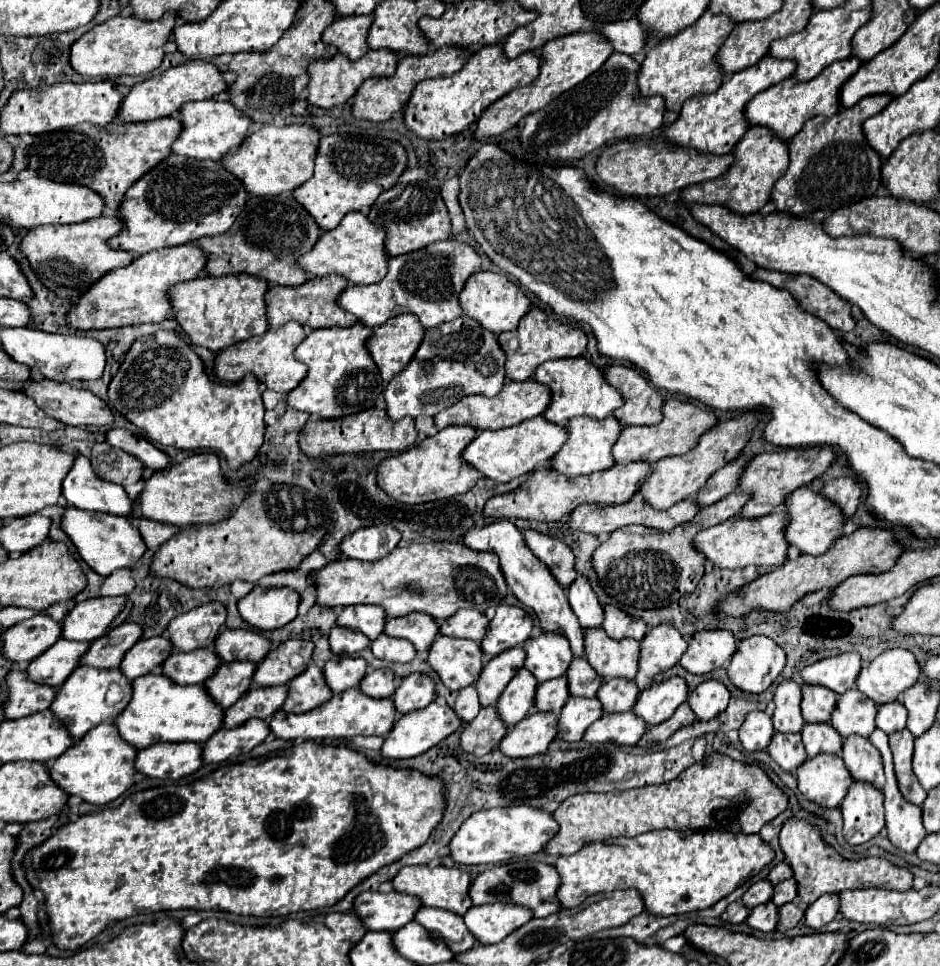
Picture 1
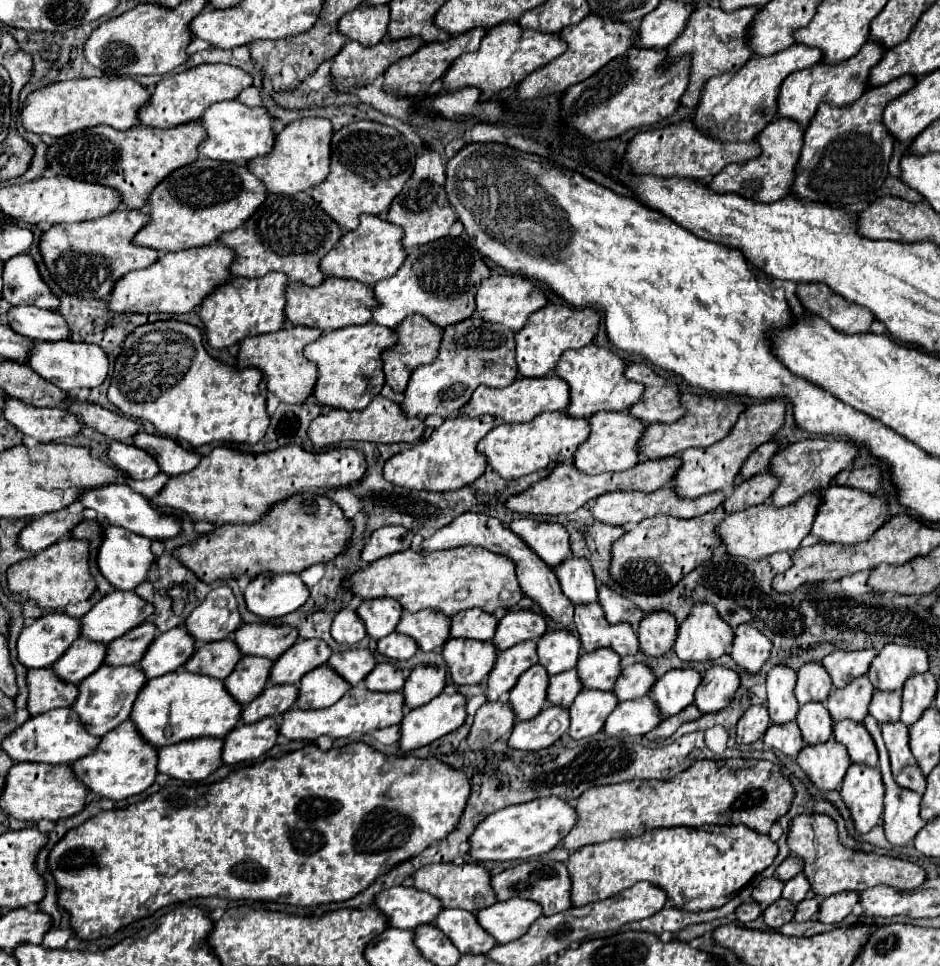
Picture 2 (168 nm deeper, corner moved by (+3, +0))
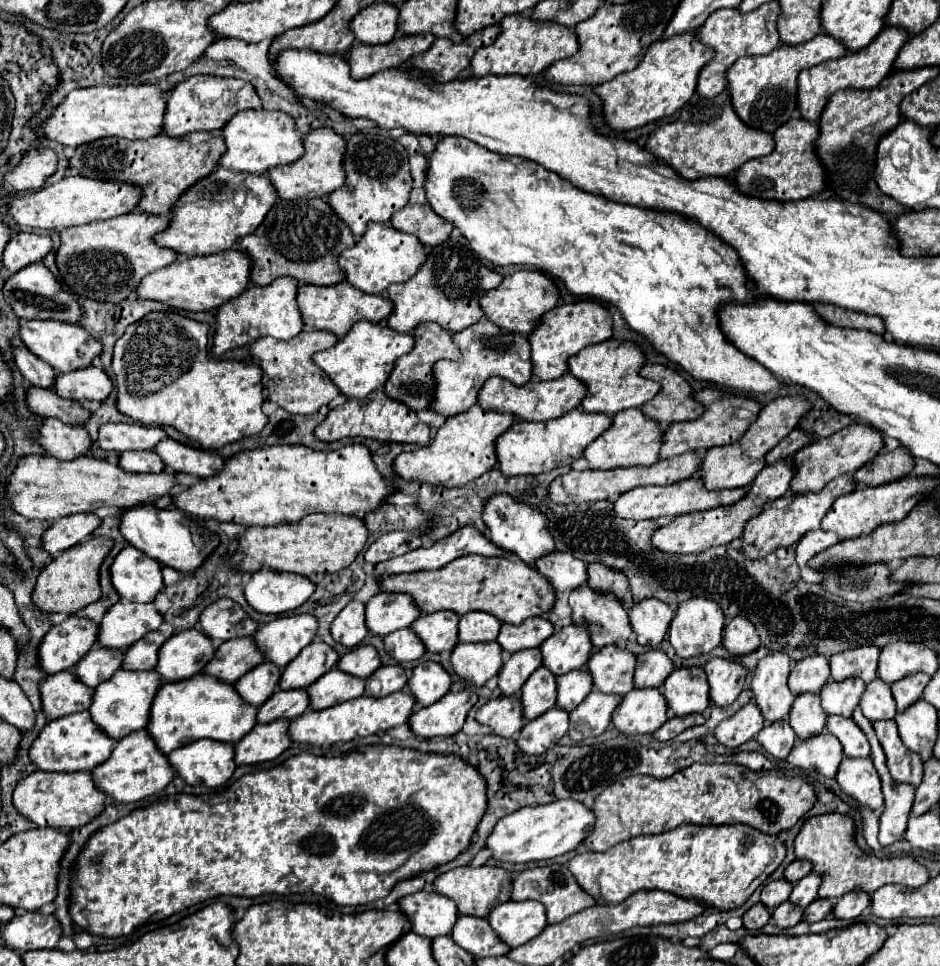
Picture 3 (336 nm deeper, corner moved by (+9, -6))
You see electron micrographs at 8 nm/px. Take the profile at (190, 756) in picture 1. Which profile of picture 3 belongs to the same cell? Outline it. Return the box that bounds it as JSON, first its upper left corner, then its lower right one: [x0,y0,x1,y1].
[168,739,234,787]

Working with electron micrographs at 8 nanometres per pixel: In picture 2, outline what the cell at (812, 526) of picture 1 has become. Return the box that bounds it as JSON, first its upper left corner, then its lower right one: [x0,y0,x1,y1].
[810,487,888,545]

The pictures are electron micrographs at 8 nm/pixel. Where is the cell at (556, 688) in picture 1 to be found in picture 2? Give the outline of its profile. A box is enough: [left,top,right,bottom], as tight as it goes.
[546,669,582,709]

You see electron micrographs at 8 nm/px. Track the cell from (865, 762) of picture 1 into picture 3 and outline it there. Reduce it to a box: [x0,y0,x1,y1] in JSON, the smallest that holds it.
[826,715,870,757]

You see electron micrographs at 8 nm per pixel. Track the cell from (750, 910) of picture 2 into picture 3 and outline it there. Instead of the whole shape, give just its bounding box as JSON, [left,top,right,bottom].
[744,903,772,929]

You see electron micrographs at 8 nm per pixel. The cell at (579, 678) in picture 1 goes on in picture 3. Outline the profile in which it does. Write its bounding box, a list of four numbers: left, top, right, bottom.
[588,645,636,695]

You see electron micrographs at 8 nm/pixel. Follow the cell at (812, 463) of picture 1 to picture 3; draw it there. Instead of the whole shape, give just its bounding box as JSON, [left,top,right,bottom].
[790,423,884,493]

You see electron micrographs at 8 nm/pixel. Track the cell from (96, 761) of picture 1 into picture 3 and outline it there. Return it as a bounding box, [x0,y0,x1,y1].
[92,729,176,803]

